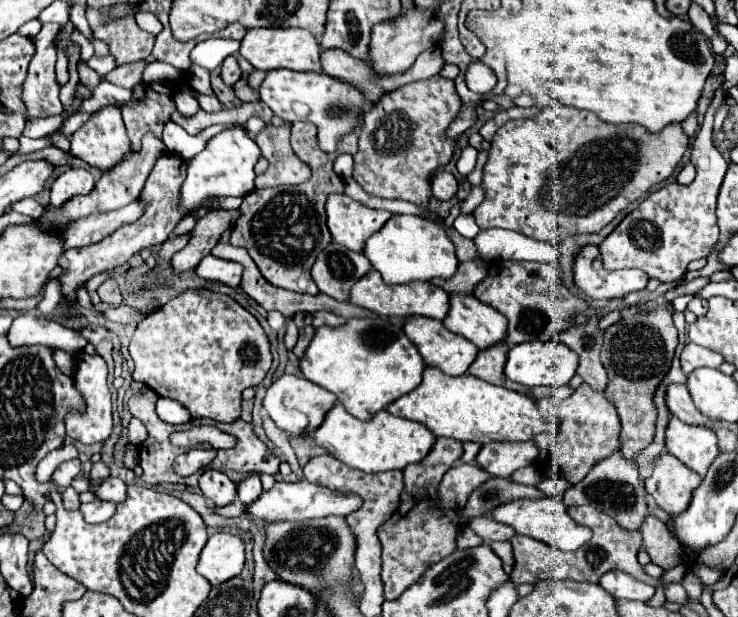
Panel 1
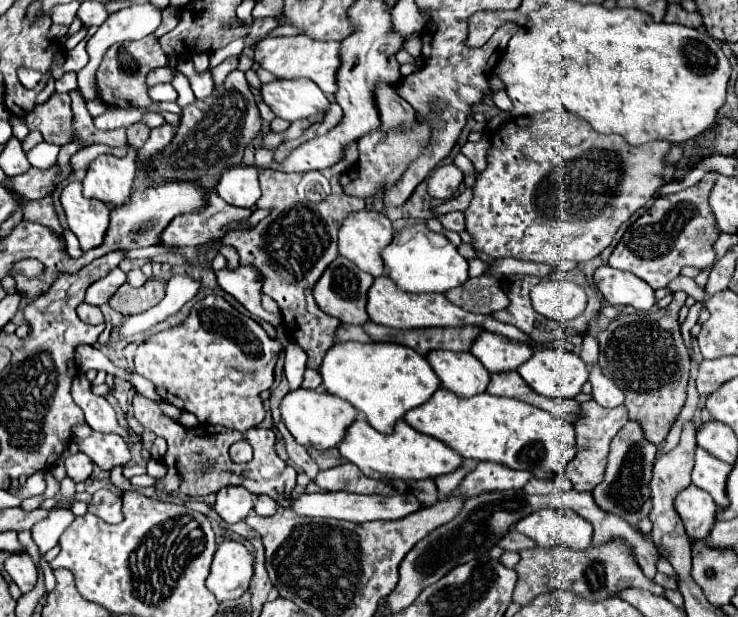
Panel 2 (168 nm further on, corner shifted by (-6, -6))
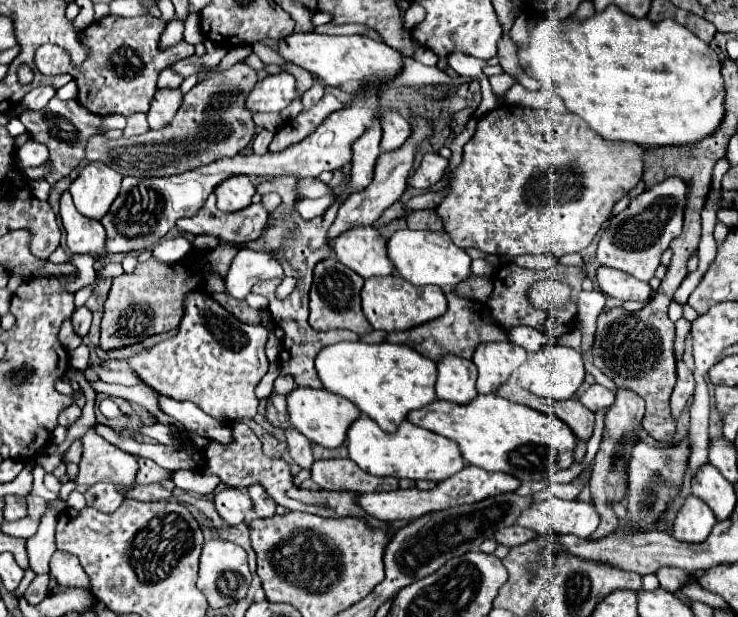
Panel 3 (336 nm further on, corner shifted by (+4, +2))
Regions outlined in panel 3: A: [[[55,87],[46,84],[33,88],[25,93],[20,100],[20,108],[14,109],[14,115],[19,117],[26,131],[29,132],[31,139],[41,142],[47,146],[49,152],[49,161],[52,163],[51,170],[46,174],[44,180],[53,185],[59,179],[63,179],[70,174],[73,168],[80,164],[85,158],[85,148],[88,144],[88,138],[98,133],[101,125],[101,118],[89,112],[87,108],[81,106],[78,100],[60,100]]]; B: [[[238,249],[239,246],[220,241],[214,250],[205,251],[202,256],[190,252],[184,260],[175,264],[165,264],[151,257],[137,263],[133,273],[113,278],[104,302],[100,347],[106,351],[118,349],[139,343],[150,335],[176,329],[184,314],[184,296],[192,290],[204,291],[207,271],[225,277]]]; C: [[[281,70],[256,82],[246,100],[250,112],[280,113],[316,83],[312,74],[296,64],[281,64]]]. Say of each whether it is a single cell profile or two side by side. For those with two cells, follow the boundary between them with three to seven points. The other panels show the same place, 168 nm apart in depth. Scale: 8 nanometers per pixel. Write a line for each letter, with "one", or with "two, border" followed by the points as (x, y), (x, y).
A: two, border (56, 95), (39, 110), (25, 108), (18, 116)
B: one
C: two, border (283, 71), (288, 72), (294, 78), (297, 88), (301, 93)

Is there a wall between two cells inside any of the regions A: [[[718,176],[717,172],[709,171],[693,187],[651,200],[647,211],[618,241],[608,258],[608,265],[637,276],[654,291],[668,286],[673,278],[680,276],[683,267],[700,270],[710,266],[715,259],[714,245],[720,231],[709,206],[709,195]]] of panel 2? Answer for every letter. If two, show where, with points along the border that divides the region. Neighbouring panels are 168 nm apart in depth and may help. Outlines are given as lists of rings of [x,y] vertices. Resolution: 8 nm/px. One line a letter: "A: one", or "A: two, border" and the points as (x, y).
A: one

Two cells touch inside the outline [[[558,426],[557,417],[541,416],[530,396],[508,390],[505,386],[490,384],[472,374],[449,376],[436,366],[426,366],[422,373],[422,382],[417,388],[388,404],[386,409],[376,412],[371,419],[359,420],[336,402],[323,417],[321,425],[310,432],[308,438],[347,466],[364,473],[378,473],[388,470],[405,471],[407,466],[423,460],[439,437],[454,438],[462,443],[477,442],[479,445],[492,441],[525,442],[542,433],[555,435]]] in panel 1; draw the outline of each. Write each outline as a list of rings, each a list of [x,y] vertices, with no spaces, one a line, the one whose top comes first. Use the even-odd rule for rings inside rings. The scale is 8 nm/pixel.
[[[426,366],[421,384],[388,404],[386,409],[393,416],[423,424],[433,437],[450,437],[479,445],[492,441],[525,442],[542,433],[555,435],[559,426],[557,417],[541,416],[530,396],[490,384],[468,373],[449,376],[436,366]]]
[[[338,402],[328,410],[321,425],[310,432],[308,438],[330,456],[364,473],[405,471],[407,466],[423,460],[436,441],[436,437],[423,424],[393,416],[387,409],[376,412],[371,419],[364,421],[348,414]]]

